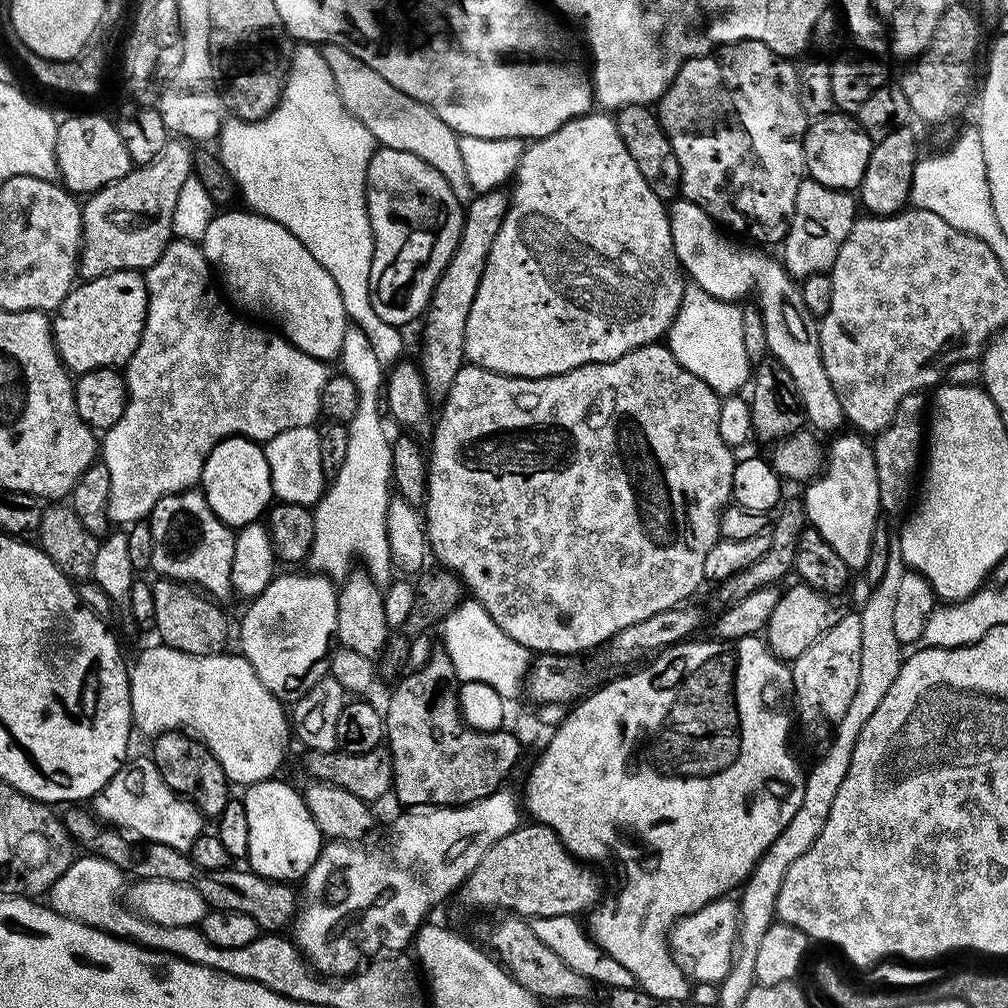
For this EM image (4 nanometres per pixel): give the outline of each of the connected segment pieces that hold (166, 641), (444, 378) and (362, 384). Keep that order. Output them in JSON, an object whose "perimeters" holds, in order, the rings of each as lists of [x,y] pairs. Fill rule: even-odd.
{"perimeters":[[[[156,578],[151,581],[151,586],[154,590],[154,632],[160,635],[161,645],[194,656],[218,655],[229,647],[228,620],[215,599],[178,580]]],[[[507,191],[481,192],[473,195],[464,208],[464,225],[458,238],[458,246],[432,291],[428,308],[422,317],[424,337],[420,340],[418,367],[424,375],[424,385],[429,401],[442,402],[458,378],[458,370],[466,363],[466,318],[470,318],[470,306],[474,306],[474,294],[478,294],[478,282],[486,270],[490,246],[502,230],[502,218],[506,218],[510,196]]],[[[353,324],[343,334],[338,362],[342,364],[343,375],[350,378],[358,389],[358,409],[347,425],[349,442],[341,469],[331,477],[324,495],[311,509],[314,522],[311,555],[320,556],[324,568],[336,568],[357,556],[365,564],[361,565],[368,575],[384,586],[394,576],[390,539],[387,538],[387,510],[394,497],[392,440],[384,433],[385,417],[382,415],[386,372],[371,349],[365,332]]]]}

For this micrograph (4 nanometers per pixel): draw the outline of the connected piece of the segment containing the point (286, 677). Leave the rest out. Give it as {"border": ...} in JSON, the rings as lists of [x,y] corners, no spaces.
{"border":[[[277,575],[262,590],[262,594],[251,601],[248,613],[240,624],[239,651],[250,662],[254,672],[266,690],[283,702],[295,702],[311,690],[330,672],[330,649],[336,631],[336,594],[338,588],[324,576]]]}

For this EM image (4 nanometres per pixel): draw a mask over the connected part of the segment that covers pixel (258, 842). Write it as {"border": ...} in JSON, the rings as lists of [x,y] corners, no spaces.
{"border":[[[281,778],[249,784],[243,789],[246,823],[250,826],[250,846],[246,864],[268,880],[303,881],[310,866],[318,858],[322,837],[303,795]]]}

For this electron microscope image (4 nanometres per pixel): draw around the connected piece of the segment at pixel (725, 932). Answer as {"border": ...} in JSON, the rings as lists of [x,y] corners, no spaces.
{"border":[[[732,898],[711,900],[694,914],[684,916],[670,933],[672,956],[685,976],[702,984],[719,985],[730,971],[740,926],[740,909]]]}

